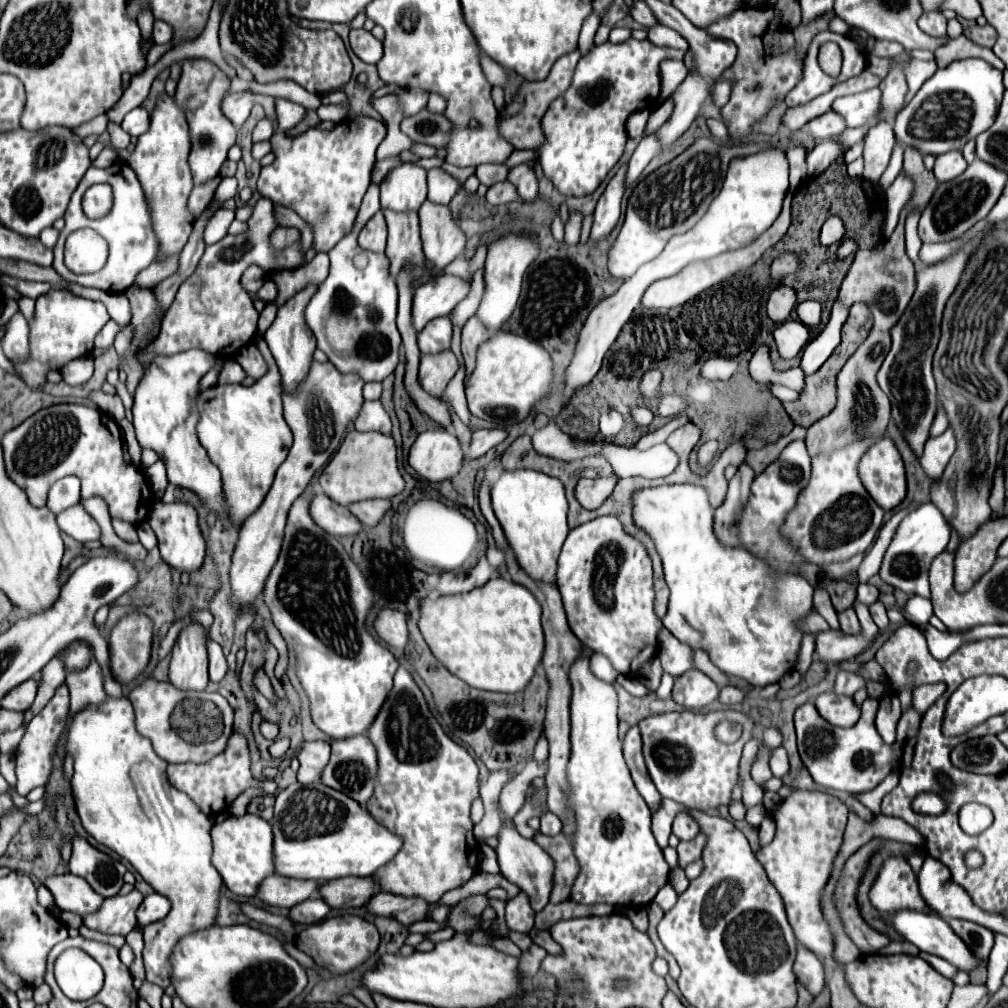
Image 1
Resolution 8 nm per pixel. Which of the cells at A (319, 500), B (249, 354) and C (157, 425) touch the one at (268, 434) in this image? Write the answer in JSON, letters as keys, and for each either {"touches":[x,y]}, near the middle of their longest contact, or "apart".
{"A":"apart","B":{"touches":[263,359]},"C":{"touches":[212,462]}}

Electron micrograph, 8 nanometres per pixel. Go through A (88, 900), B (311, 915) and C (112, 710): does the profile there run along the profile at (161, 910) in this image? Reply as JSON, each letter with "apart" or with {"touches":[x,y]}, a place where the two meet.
{"A":"apart","B":"apart","C":{"touches":[167,912]}}

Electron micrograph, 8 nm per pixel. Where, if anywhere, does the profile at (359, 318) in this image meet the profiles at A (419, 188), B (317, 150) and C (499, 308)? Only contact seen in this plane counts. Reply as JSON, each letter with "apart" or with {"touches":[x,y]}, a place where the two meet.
{"A":{"touches":[379,198]},"B":{"touches":[353,222]},"C":"apart"}

